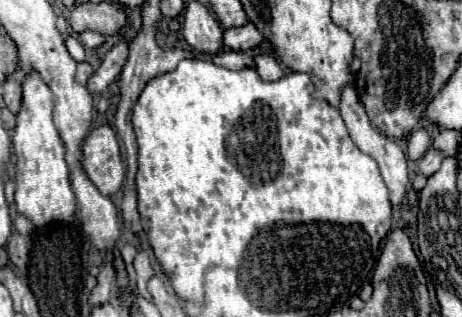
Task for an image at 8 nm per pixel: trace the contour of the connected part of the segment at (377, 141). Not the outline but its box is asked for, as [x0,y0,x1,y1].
[339,86,411,206]

